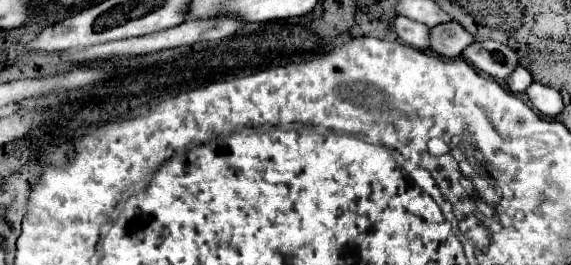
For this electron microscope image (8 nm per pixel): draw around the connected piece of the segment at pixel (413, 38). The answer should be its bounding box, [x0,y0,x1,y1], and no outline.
[394,16,430,50]

